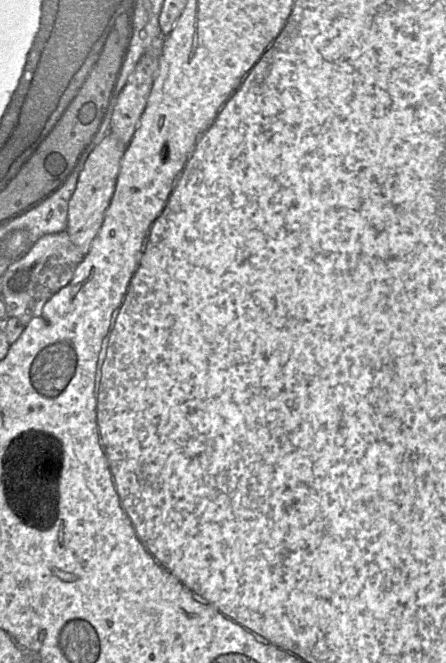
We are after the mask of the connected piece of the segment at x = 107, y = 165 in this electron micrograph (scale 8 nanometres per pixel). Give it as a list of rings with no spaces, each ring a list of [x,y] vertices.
[[[111,131],[89,155],[79,174],[76,189],[69,201],[66,232],[83,255],[89,252],[92,242],[103,224],[106,211],[114,195],[127,146]]]

